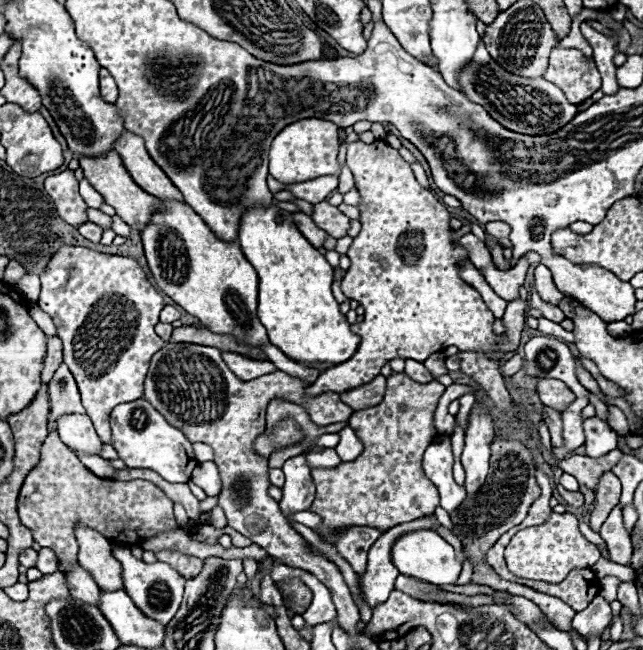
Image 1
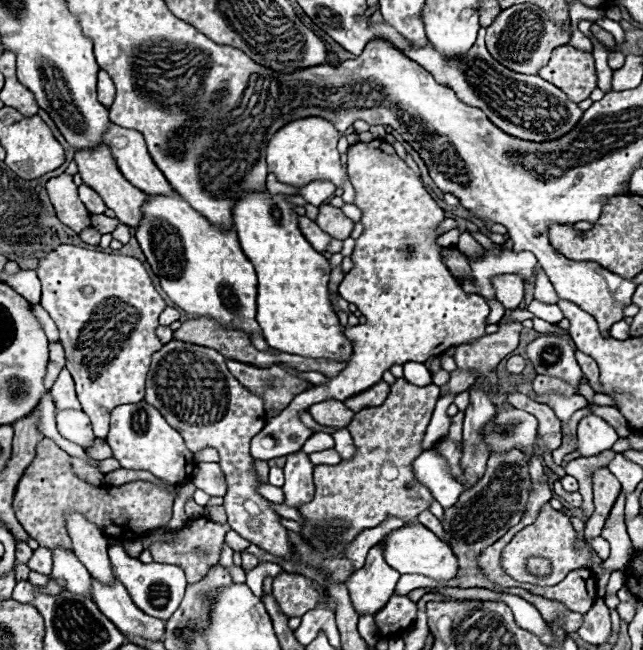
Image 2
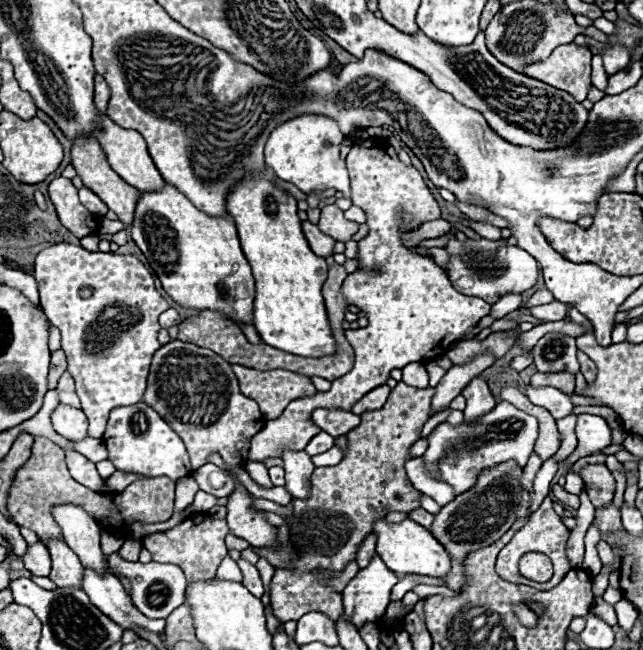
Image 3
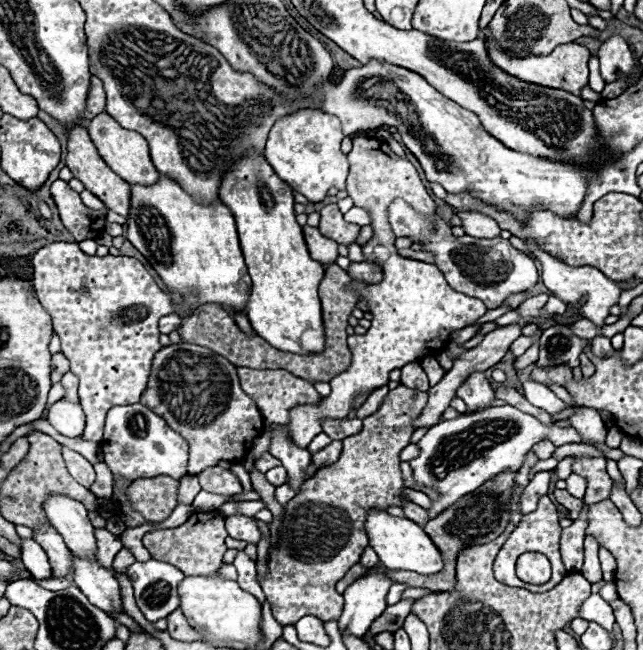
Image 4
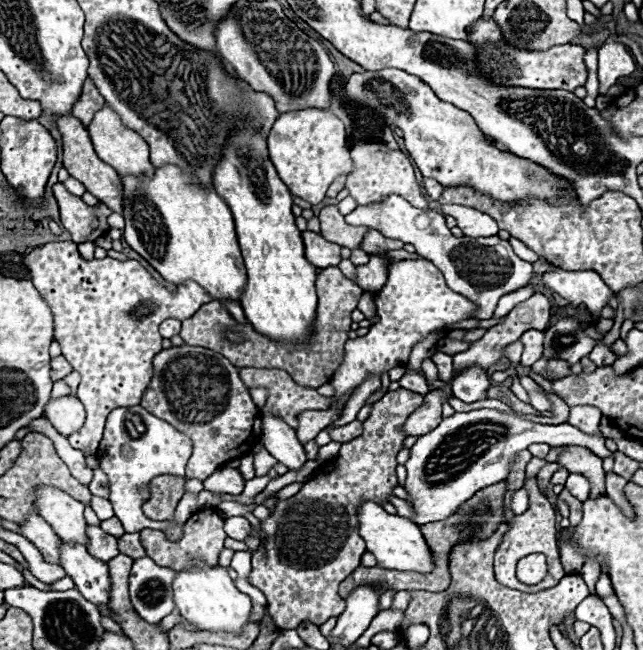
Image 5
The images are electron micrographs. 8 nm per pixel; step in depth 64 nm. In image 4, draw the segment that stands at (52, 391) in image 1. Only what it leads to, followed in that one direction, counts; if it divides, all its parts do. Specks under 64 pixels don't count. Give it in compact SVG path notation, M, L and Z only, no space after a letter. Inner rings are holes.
M66 372L64 378L62 378L62 386L66 388L66 400L70 402L78 402L78 396L76 396L76 390L78 390L78 378L72 374L72 372Z

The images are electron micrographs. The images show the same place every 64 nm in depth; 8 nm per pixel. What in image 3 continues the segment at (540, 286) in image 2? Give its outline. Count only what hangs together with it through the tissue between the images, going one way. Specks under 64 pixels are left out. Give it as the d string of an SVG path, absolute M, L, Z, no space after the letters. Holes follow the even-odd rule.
M542 288L542 290L538 290L534 296L530 296L528 298L528 302L524 304L524 308L528 310L528 308L534 308L534 306L540 306L540 304L548 304L548 302L552 302L552 292L548 290L548 288Z

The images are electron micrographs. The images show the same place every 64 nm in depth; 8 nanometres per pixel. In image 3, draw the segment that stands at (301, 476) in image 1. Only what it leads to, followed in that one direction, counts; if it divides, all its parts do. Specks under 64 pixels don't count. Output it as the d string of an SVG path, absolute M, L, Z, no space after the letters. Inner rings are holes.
M300 450L300 452L282 452L280 458L284 460L284 470L286 470L286 490L292 494L292 498L308 498L308 482L314 472L314 464L310 456Z

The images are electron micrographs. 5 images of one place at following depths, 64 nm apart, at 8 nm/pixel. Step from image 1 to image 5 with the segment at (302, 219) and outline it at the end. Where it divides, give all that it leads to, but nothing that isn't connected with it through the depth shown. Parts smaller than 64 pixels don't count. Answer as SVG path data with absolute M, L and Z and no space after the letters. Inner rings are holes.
M304 232L304 254L308 262L316 268L328 268L328 266L338 266L340 264L340 246L326 242L320 234L314 232Z

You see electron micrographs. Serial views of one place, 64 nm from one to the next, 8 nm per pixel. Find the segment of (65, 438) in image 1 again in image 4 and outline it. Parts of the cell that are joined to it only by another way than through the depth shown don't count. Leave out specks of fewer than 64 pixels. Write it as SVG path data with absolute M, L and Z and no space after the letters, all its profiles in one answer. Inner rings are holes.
M64 398L48 408L46 420L62 436L68 436L68 438L80 436L84 432L84 426L86 426L86 418L84 418L84 412L82 412L80 404L72 404L72 402L64 400Z

